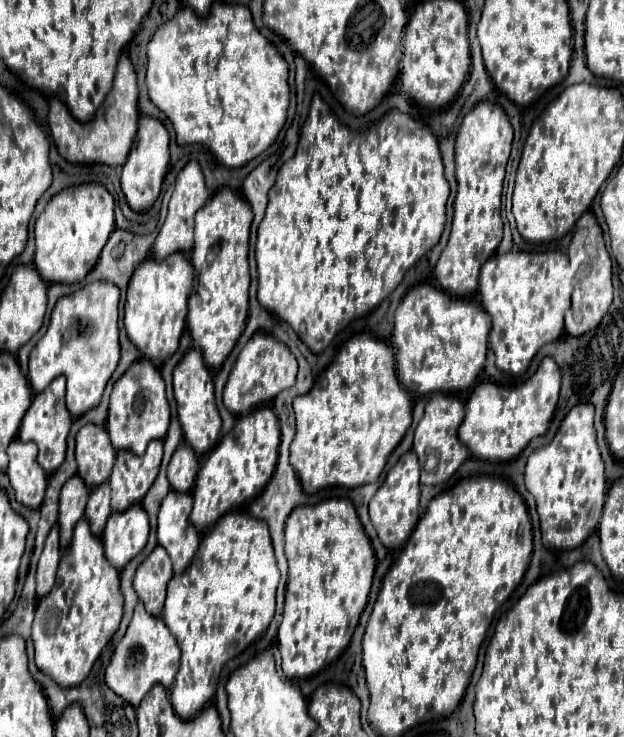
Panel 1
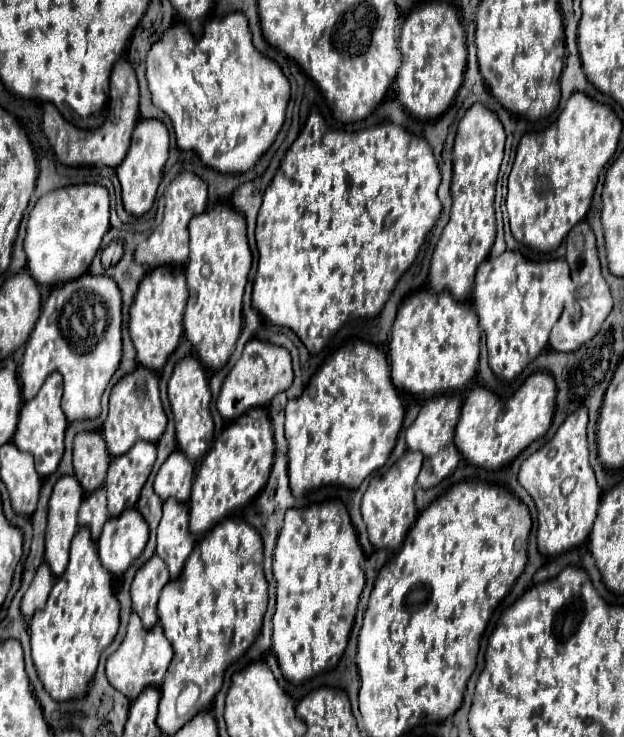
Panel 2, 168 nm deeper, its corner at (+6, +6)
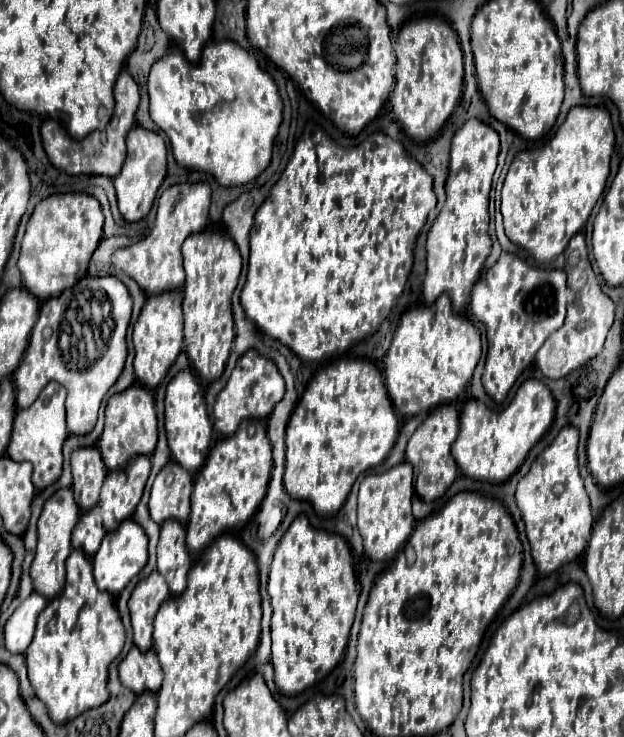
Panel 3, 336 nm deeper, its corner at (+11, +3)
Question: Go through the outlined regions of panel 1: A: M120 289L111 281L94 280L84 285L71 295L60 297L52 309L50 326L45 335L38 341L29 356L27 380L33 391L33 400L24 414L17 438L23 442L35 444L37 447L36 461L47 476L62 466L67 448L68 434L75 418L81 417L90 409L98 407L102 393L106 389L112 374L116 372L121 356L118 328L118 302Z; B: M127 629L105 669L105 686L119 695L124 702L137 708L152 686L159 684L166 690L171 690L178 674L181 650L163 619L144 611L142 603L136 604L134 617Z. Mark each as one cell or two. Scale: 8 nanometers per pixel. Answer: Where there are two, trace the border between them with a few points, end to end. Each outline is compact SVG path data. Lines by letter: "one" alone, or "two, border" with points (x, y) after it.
A: two, border (34, 395), (56, 376), (61, 375), (65, 379), (66, 408), (74, 418)
B: one

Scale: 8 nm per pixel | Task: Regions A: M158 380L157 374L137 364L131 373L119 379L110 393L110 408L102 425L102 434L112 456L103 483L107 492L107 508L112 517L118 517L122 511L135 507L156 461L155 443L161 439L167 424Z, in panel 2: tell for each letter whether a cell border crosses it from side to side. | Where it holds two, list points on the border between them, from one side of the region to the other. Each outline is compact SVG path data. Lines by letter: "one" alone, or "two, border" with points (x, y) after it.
A: two, border (154, 443), (138, 441), (123, 454), (112, 457)

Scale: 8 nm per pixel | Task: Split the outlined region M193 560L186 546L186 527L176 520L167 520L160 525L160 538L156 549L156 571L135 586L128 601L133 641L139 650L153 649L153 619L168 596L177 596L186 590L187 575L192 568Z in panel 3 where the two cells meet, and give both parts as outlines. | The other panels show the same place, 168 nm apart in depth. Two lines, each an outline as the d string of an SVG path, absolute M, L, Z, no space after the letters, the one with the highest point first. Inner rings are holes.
M167 520L160 525L156 571L167 582L170 595L177 596L186 590L193 560L186 546L186 527L176 520Z
M157 571L141 580L129 597L134 645L141 651L153 649L153 619L170 596L167 582Z

